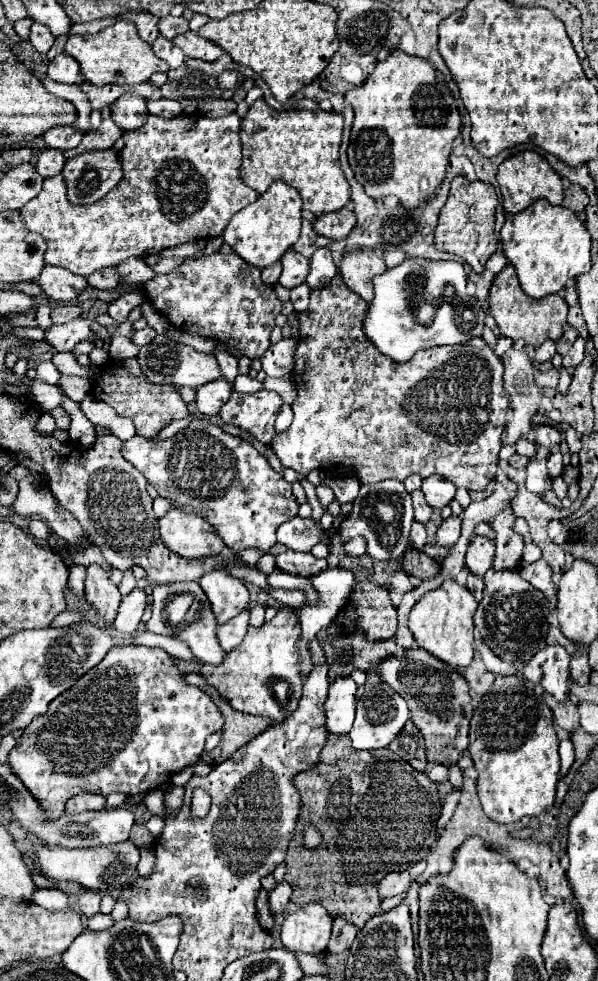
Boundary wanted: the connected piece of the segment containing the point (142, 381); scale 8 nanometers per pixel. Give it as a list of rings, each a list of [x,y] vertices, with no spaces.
[[[110,360],[106,366],[102,366],[102,372],[98,374],[96,382],[92,384],[92,396],[110,404],[118,416],[130,418],[136,426],[136,434],[144,438],[154,438],[164,426],[168,426],[174,420],[184,420],[188,418],[188,408],[186,402],[180,398],[178,390],[174,386],[156,386],[146,380],[144,374],[138,378],[126,374],[120,368],[120,362]]]

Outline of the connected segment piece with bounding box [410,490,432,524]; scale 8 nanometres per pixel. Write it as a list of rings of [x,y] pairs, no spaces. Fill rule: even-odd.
[[[418,490],[418,492],[412,492],[410,496],[412,496],[412,502],[414,502],[414,518],[416,518],[418,522],[426,524],[426,522],[430,520],[432,508],[430,508],[430,506],[426,504],[426,500],[424,500],[424,494],[422,494],[422,490]]]

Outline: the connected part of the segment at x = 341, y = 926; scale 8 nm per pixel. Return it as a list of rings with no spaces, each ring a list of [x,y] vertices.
[[[334,918],[334,928],[332,928],[328,952],[342,954],[344,950],[348,950],[356,938],[356,932],[358,932],[358,928],[354,924],[348,924],[342,918]]]

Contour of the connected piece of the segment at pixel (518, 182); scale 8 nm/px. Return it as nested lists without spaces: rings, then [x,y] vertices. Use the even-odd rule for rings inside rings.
[[[522,150],[510,158],[506,158],[496,174],[496,180],[500,184],[500,192],[504,198],[504,210],[510,214],[522,212],[530,204],[534,204],[538,198],[546,198],[550,204],[562,204],[564,198],[564,186],[560,174],[548,164],[544,156],[540,156],[534,150]]]

